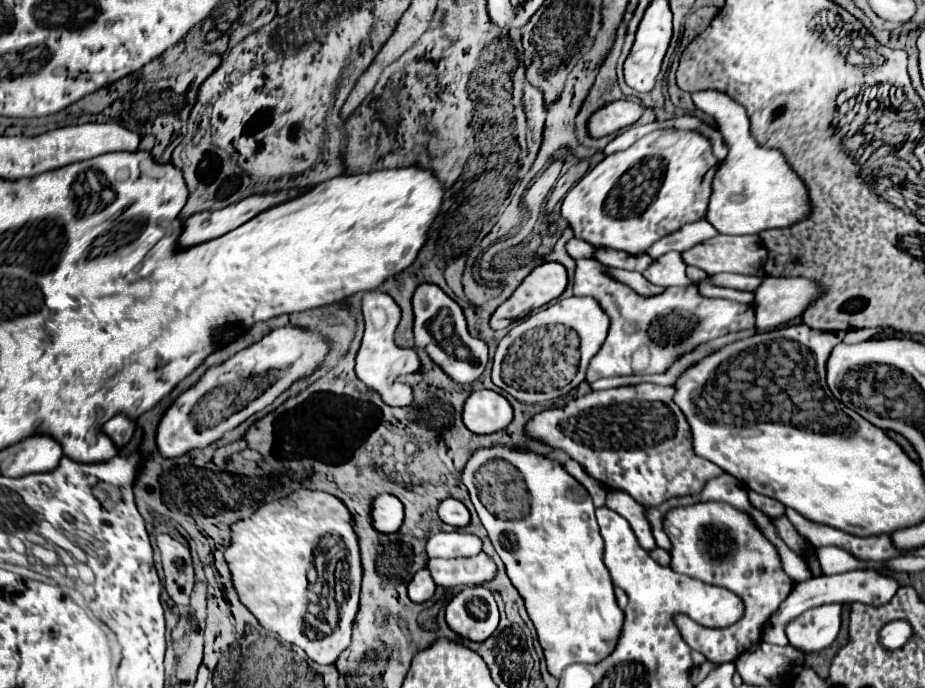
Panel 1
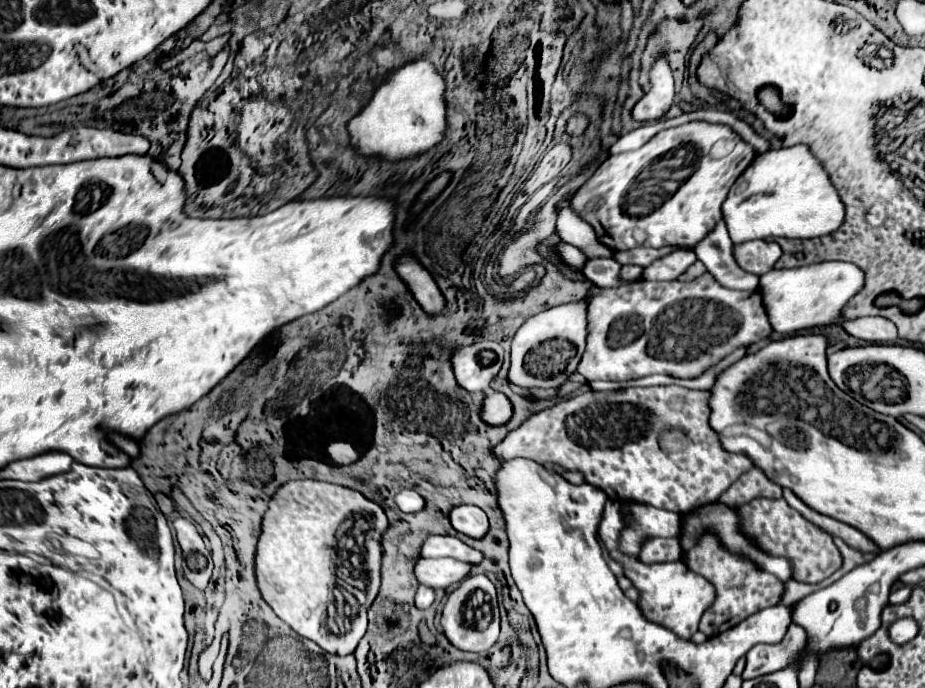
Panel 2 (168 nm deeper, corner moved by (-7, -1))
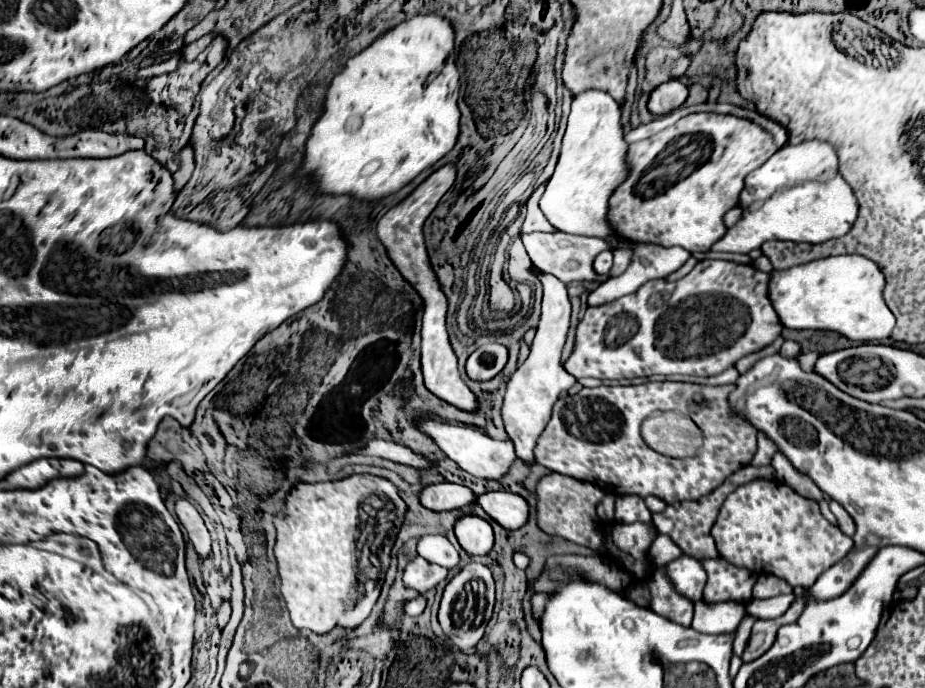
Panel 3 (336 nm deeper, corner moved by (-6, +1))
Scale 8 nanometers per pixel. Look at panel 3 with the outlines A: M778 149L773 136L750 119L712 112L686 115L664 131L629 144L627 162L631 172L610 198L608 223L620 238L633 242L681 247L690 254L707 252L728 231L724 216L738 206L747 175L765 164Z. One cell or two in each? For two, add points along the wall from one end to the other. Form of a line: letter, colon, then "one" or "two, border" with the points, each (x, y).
A: one

